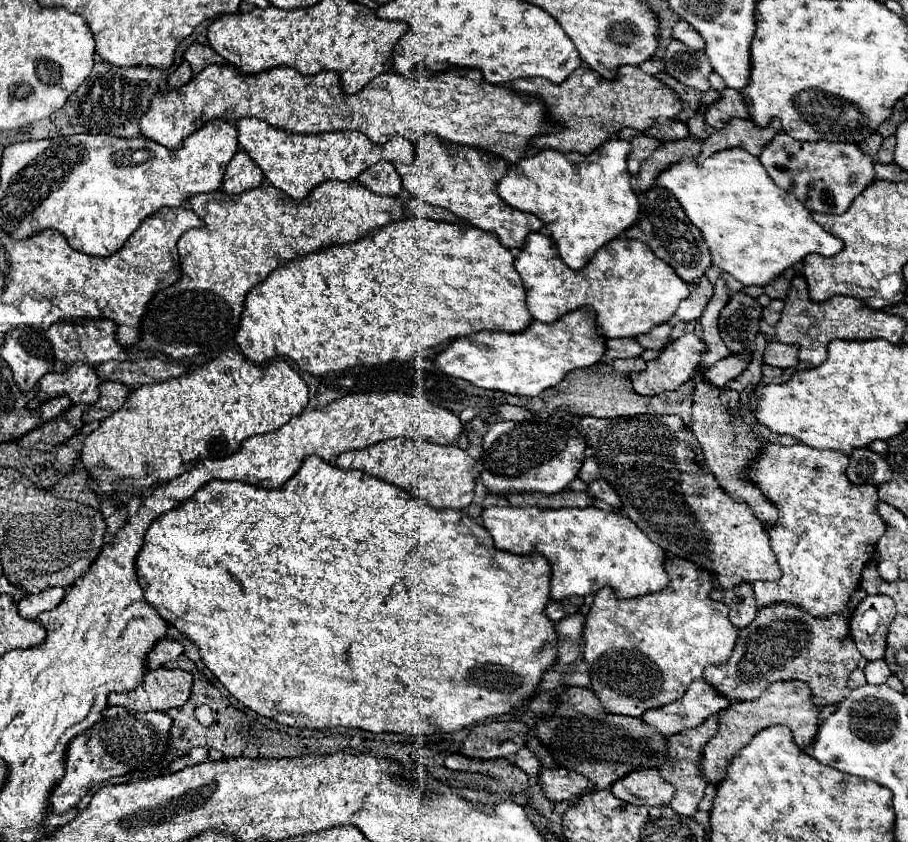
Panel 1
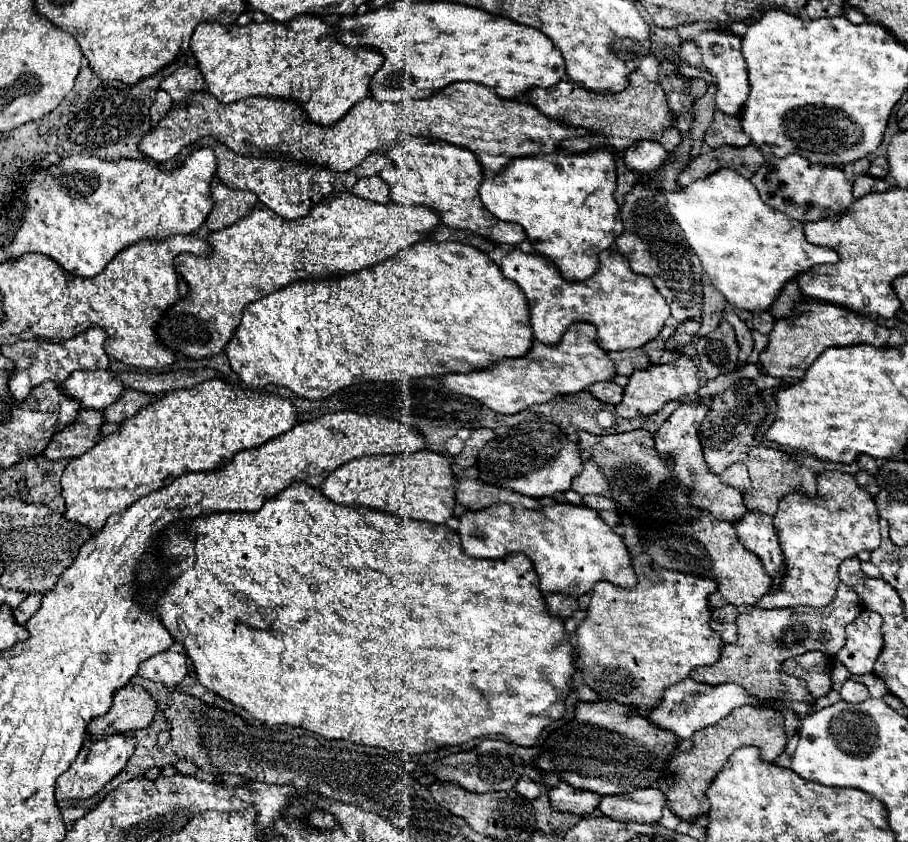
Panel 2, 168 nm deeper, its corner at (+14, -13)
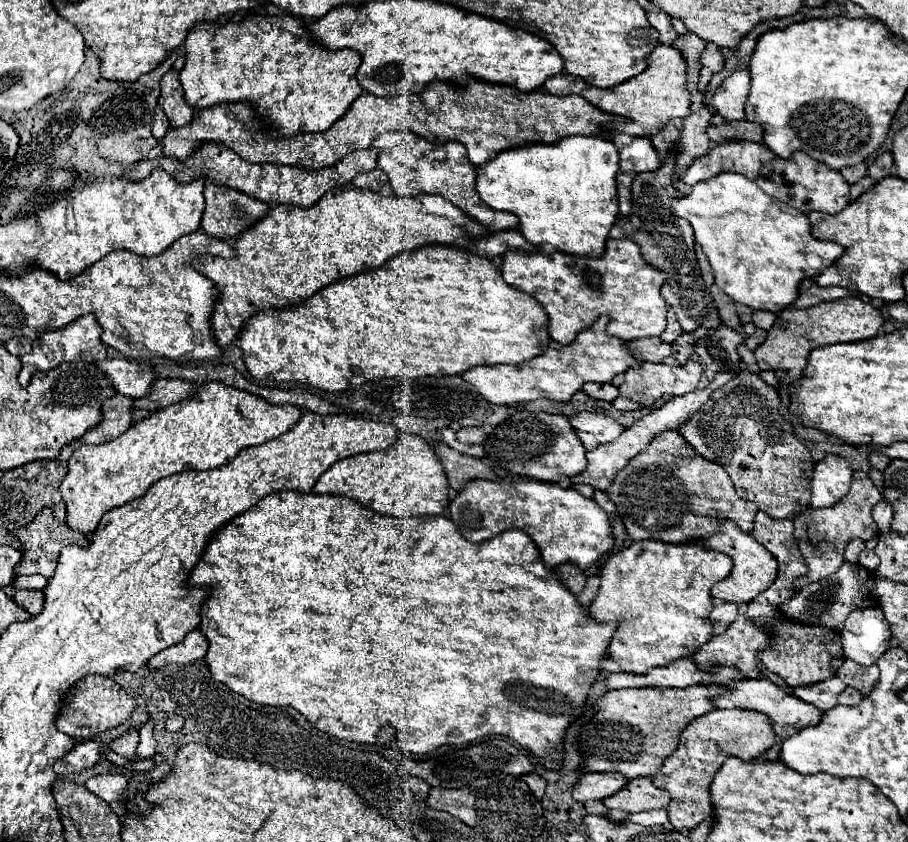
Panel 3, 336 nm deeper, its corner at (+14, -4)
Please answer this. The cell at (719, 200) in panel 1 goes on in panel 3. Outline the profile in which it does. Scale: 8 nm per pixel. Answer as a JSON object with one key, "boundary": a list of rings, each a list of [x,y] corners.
{"boundary":[[[727,171],[727,173],[715,175],[713,179],[699,181],[697,185],[693,185],[693,189],[691,189],[689,195],[673,199],[671,205],[673,205],[675,215],[679,215],[679,217],[683,217],[683,219],[687,219],[687,221],[691,223],[691,227],[693,227],[693,231],[695,231],[695,241],[701,245],[701,249],[705,251],[705,255],[707,255],[707,259],[709,259],[709,263],[711,263],[711,267],[713,267],[715,283],[717,283],[733,301],[743,303],[743,305],[747,305],[747,307],[751,307],[751,309],[767,309],[767,311],[779,313],[781,307],[791,305],[793,299],[797,297],[797,287],[799,287],[799,281],[801,281],[801,279],[819,275],[821,271],[825,271],[827,267],[831,267],[831,265],[841,257],[841,253],[843,253],[843,247],[841,247],[839,243],[835,243],[835,241],[819,241],[819,239],[815,239],[815,237],[811,235],[809,219],[807,219],[805,213],[801,213],[801,211],[797,211],[797,209],[793,209],[793,207],[789,207],[789,205],[785,207],[785,205],[777,203],[775,199],[769,199],[769,195],[765,195],[765,193],[755,185],[755,181],[747,179],[745,175],[737,175],[737,173],[729,173],[729,171]]]}

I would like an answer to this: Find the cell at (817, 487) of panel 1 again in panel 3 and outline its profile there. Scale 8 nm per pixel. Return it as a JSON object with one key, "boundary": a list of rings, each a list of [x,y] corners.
{"boundary":[[[855,471],[853,477],[857,481],[852,482],[849,493],[841,501],[837,501],[833,507],[815,509],[815,507],[807,505],[793,517],[795,541],[807,563],[807,575],[795,579],[795,583],[793,583],[795,591],[801,591],[805,585],[809,585],[813,581],[821,581],[821,579],[829,577],[831,573],[835,573],[843,565],[843,551],[851,539],[869,541],[869,539],[877,537],[879,531],[871,517],[871,511],[883,499],[883,495],[877,491],[877,487],[867,477],[867,473]]]}

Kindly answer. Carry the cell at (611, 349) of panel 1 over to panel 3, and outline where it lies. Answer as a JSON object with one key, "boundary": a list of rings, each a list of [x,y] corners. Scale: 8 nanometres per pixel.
{"boundary":[[[659,337],[651,339],[641,339],[641,341],[631,341],[627,343],[629,351],[635,359],[641,361],[651,361],[651,363],[661,363],[665,357],[671,355],[671,345],[663,343]]]}

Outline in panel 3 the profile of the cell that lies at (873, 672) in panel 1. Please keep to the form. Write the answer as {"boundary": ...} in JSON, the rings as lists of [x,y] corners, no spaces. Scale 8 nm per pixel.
{"boundary":[[[845,687],[845,691],[837,697],[837,703],[841,703],[841,705],[855,705],[855,703],[861,701],[861,697],[863,695],[855,687]]]}

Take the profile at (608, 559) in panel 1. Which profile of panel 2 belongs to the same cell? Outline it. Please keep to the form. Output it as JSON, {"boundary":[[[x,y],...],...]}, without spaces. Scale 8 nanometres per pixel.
{"boundary":[[[569,502],[543,506],[541,510],[525,510],[511,504],[491,504],[487,510],[467,510],[459,518],[459,536],[461,536],[461,548],[467,556],[473,558],[503,558],[511,552],[523,552],[531,558],[543,592],[559,592],[567,596],[583,596],[589,592],[599,580],[611,580],[613,584],[621,588],[633,588],[637,584],[637,576],[631,566],[631,556],[623,544],[623,538],[609,528],[597,512],[585,506],[575,506]]]}

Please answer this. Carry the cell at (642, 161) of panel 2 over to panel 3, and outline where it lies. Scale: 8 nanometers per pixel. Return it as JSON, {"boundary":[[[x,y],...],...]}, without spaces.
{"boundary":[[[635,137],[631,145],[621,149],[621,171],[623,173],[643,173],[661,167],[657,149],[647,137]]]}

